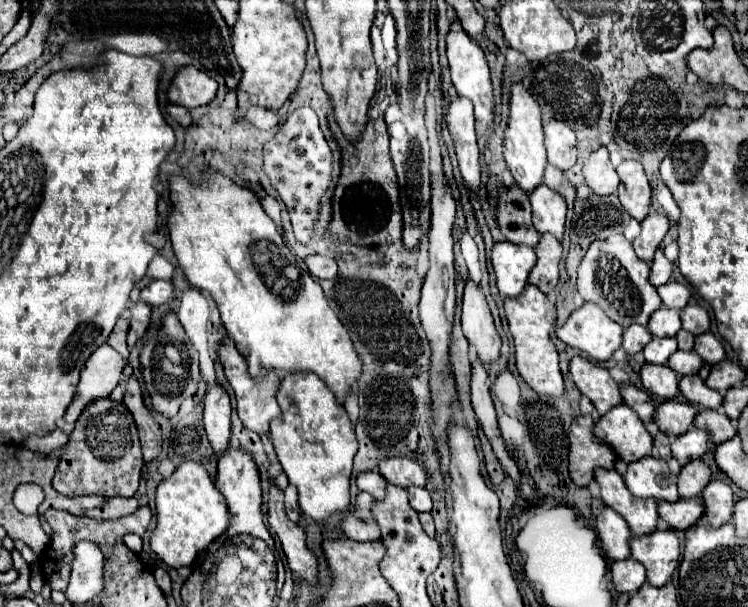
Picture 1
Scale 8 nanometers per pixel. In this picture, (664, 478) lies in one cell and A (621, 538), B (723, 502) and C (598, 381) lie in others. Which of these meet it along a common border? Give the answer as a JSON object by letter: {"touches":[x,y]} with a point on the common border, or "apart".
{"A":"apart","B":"apart","C":"apart"}

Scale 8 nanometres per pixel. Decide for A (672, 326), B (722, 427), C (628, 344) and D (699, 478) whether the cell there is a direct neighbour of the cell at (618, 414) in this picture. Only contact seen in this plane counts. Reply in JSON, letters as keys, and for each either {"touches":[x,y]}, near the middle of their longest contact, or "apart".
{"A":"apart","B":"apart","C":"apart","D":"apart"}

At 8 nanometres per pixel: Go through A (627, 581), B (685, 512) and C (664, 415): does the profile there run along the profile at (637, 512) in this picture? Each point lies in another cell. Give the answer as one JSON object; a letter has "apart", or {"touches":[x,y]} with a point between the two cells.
{"A":"apart","B":{"touches":[657,512]},"C":"apart"}

